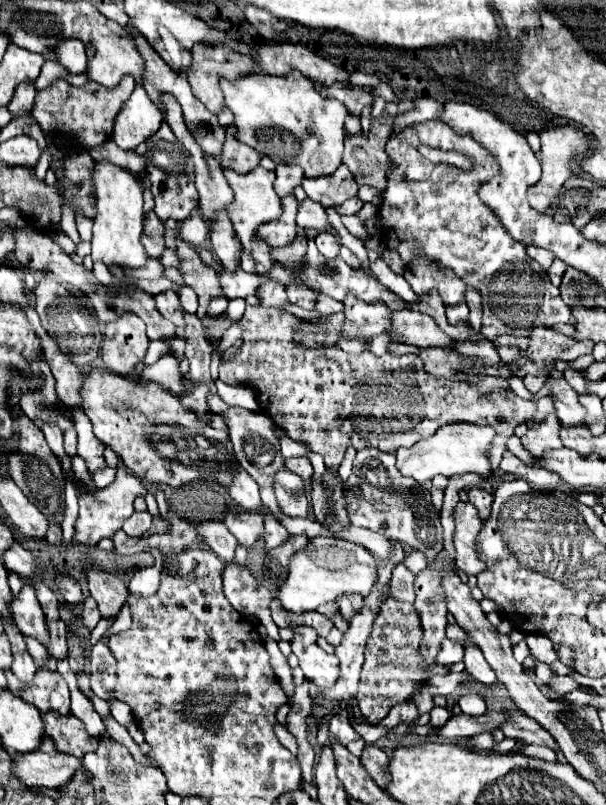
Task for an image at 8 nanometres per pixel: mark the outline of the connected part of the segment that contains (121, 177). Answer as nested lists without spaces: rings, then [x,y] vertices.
[[[109,162],[95,164],[95,200],[97,200],[97,214],[93,226],[93,240],[91,240],[91,258],[101,260],[103,264],[111,266],[117,264],[121,268],[143,268],[147,262],[145,248],[141,244],[145,214],[143,214],[143,188],[137,184],[131,172],[113,166]]]

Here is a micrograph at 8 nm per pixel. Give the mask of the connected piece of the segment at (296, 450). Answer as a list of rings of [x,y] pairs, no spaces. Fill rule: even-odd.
[[[285,432],[279,434],[279,440],[281,440],[281,454],[283,454],[283,458],[295,458],[295,456],[309,456],[311,454],[307,444],[291,440]]]

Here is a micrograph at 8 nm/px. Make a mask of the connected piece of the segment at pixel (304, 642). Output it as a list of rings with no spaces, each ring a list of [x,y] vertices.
[[[295,628],[291,646],[305,678],[309,678],[317,688],[331,688],[339,680],[339,658],[335,654],[325,654],[317,646],[317,632],[313,628]]]

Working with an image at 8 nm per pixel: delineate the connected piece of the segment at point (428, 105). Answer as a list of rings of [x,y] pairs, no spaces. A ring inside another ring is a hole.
[[[428,96],[415,100],[415,110],[413,112],[397,116],[395,132],[401,132],[403,128],[407,128],[411,124],[419,124],[419,122],[425,122],[425,120],[431,120],[431,118],[439,118],[441,116],[441,106],[443,106],[441,102],[431,100]]]

